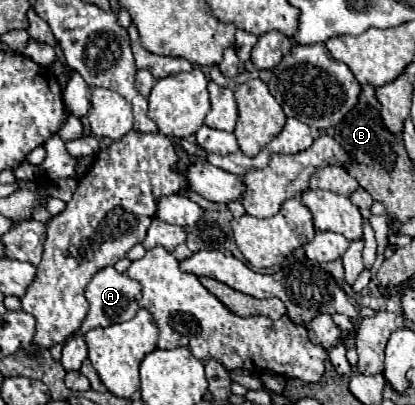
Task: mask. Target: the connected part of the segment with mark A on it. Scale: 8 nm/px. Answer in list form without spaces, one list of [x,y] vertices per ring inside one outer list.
[[[105,267],[93,275],[85,289],[85,299],[89,301],[89,313],[81,325],[81,333],[87,333],[95,327],[109,327],[115,323],[123,323],[135,317],[139,305],[137,301],[141,299],[141,287],[137,281],[129,279],[125,273],[117,273],[113,267]]]

